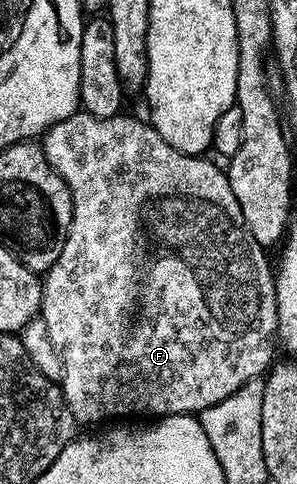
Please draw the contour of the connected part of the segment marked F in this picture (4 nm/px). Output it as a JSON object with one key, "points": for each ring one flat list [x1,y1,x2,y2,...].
{"points":[[80,109,75,115,66,117,66,121,54,124,42,139,50,165,66,181,72,194,72,220,66,245,58,261,43,276,44,297,40,302,38,315,44,319,48,332,54,333,62,321,60,308,76,309,76,317,60,327,62,332,68,334,56,337,54,342,64,370,64,400,80,425,100,423,114,415,130,415,136,412,146,413,148,415,145,416,148,417,199,413,221,403,238,388,259,380,274,362,272,339,274,343,274,336,278,331,274,267,273,264,268,264,268,259,264,256,267,255,265,248,260,247,258,241,254,241,254,237,250,237,250,233,244,228,242,209,238,205,238,197,234,197,234,189,230,189,227,174,221,168,219,171,208,157,187,155,162,141,151,122,143,118,127,119,126,115,121,113,113,119,99,119]]}

